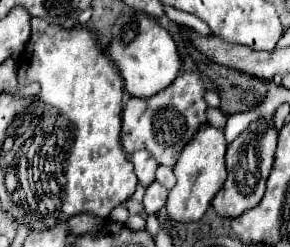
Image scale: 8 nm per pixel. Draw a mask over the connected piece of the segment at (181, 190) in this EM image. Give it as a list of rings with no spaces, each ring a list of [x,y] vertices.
[[[201,125],[195,137],[183,147],[177,163],[175,163],[175,177],[177,185],[171,189],[169,199],[167,199],[167,213],[171,219],[187,223],[187,221],[197,221],[205,215],[207,207],[211,205],[211,199],[215,193],[223,187],[227,179],[225,171],[225,151],[227,151],[227,141],[225,141],[225,131],[221,127],[213,125]]]

